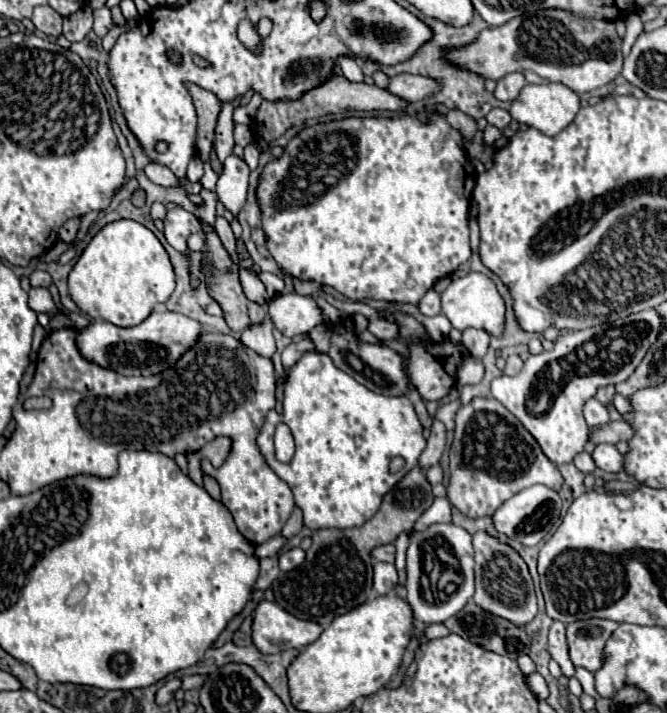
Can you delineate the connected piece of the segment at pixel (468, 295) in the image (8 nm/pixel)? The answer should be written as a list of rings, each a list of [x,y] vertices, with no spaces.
[[[467,273],[465,277],[453,279],[449,287],[441,293],[441,307],[445,317],[451,321],[451,325],[459,331],[465,331],[469,327],[485,329],[491,335],[501,335],[503,321],[505,321],[505,303],[501,295],[497,293],[495,283],[483,275],[483,273]]]

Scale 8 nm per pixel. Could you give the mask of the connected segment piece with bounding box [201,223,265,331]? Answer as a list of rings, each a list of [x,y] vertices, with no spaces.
[[[201,223],[203,225],[203,231],[205,231],[205,257],[203,257],[203,263],[201,263],[201,269],[203,273],[207,275],[205,283],[207,283],[207,291],[209,295],[221,305],[223,309],[223,317],[225,317],[225,323],[229,325],[229,329],[233,331],[243,331],[249,323],[261,323],[263,317],[265,317],[265,309],[253,301],[249,301],[243,293],[243,287],[241,287],[241,281],[239,281],[239,265],[229,257],[227,249],[223,247],[219,235],[215,233],[215,229],[207,223]]]

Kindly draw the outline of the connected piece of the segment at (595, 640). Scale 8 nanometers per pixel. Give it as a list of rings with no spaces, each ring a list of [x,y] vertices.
[[[585,619],[567,625],[569,657],[575,667],[597,671],[601,667],[601,653],[609,635],[617,629],[615,621],[607,619]]]

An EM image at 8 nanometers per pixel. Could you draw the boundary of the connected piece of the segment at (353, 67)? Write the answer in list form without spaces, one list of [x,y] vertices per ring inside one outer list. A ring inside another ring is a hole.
[[[341,55],[337,63],[341,65],[341,71],[349,81],[363,81],[363,71],[357,65],[357,59],[353,55]]]

